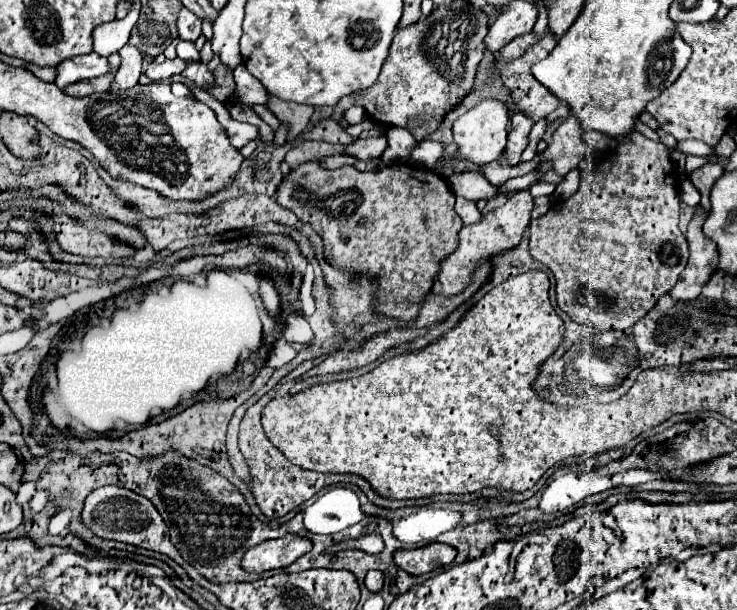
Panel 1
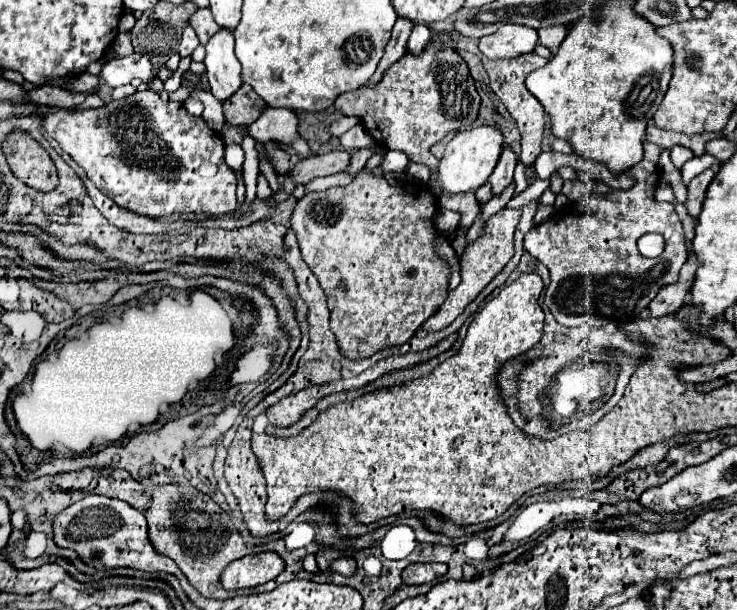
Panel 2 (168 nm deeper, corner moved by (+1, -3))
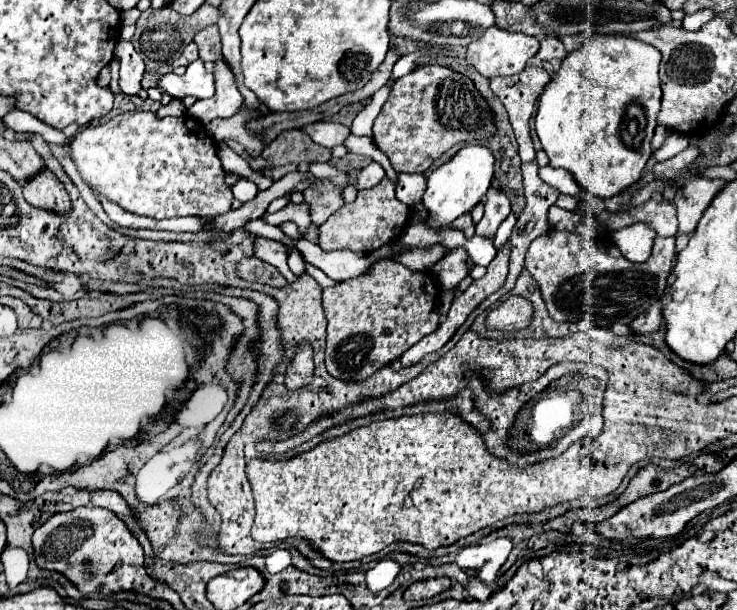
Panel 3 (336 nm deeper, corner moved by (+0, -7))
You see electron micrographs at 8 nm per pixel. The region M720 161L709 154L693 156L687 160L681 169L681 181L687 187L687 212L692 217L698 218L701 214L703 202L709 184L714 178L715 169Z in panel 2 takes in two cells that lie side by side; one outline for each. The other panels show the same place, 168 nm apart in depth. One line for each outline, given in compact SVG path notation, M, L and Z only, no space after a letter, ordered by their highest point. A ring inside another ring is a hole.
M709 154L700 156L693 156L692 159L687 160L681 169L681 181L685 187L688 186L697 175L703 173L706 169L717 169L720 161Z
M706 169L703 173L697 175L687 186L687 212L692 217L698 218L701 214L703 202L706 197L706 192L709 184L714 178L715 169Z

